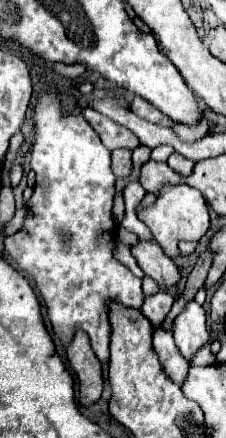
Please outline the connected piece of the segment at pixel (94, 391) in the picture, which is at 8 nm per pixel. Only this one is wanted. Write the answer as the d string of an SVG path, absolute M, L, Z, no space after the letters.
M76 329L72 343L66 349L66 357L70 367L74 369L80 383L80 405L96 403L102 395L102 365L98 357L92 353L90 339L82 329Z

